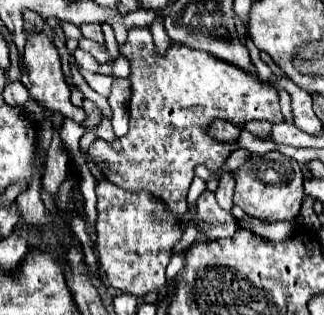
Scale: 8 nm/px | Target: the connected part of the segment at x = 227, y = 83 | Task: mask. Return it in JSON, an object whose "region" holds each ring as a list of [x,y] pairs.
{"region":[[[135,27],[127,37],[127,43],[119,47],[119,53],[131,61],[131,101],[129,101],[129,133],[119,137],[115,143],[95,141],[89,151],[95,161],[107,163],[105,175],[117,187],[125,191],[151,191],[155,197],[161,197],[177,219],[187,211],[187,191],[193,181],[195,165],[203,163],[209,171],[217,171],[231,151],[221,151],[221,143],[207,135],[207,125],[213,119],[225,119],[237,125],[243,125],[251,119],[265,119],[271,123],[281,123],[283,115],[279,109],[279,93],[273,85],[259,79],[253,71],[243,71],[233,63],[223,63],[215,59],[215,55],[207,55],[207,51],[189,49],[181,43],[173,43],[165,57],[153,53],[153,39],[149,29]]]}

